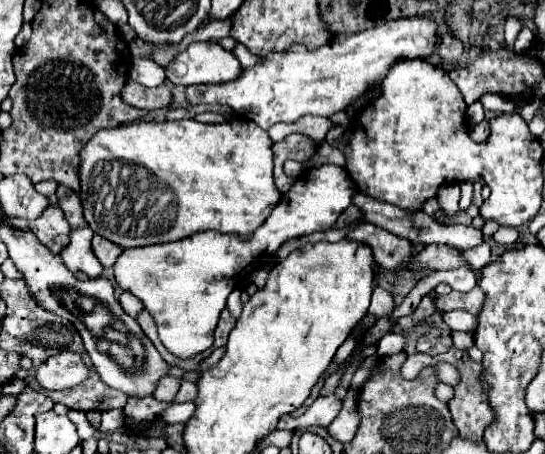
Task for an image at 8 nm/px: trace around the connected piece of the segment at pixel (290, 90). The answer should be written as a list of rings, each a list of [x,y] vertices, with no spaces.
[[[400,18],[390,20],[382,26],[374,26],[370,30],[362,30],[356,34],[342,34],[334,40],[330,40],[326,46],[320,46],[316,50],[304,50],[302,44],[294,44],[286,48],[284,52],[268,52],[260,56],[260,62],[250,68],[242,68],[242,74],[236,80],[222,82],[222,84],[194,84],[186,88],[186,100],[188,104],[226,104],[234,112],[246,116],[248,120],[256,122],[264,130],[268,130],[272,124],[278,122],[294,122],[304,114],[314,116],[332,116],[336,112],[346,110],[354,98],[362,96],[368,86],[380,84],[390,70],[392,64],[396,64],[400,58],[424,58],[436,50],[436,24],[428,18]]]

